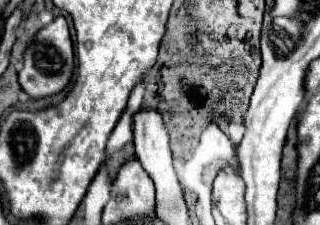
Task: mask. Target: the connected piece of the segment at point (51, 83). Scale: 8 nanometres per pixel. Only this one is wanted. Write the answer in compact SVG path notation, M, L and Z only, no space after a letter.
M57 16L51 24L43 26L33 36L33 42L27 46L23 56L23 68L19 72L19 84L31 98L45 98L61 92L69 84L73 66L73 42L69 36L67 20L63 16Z

